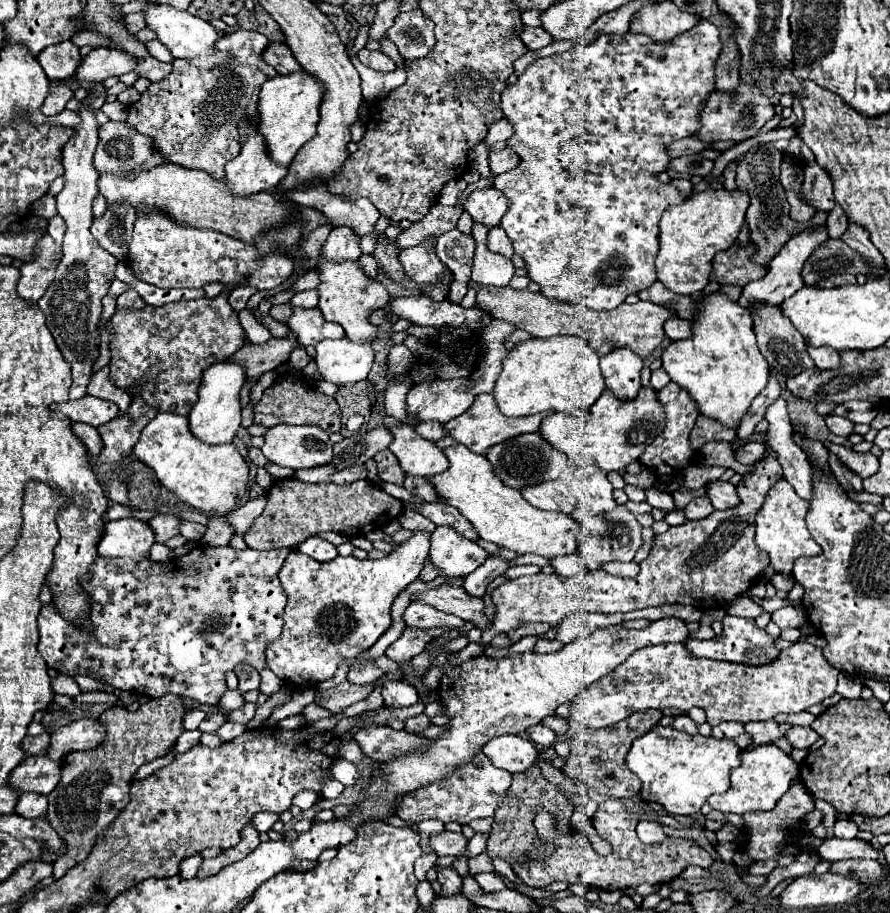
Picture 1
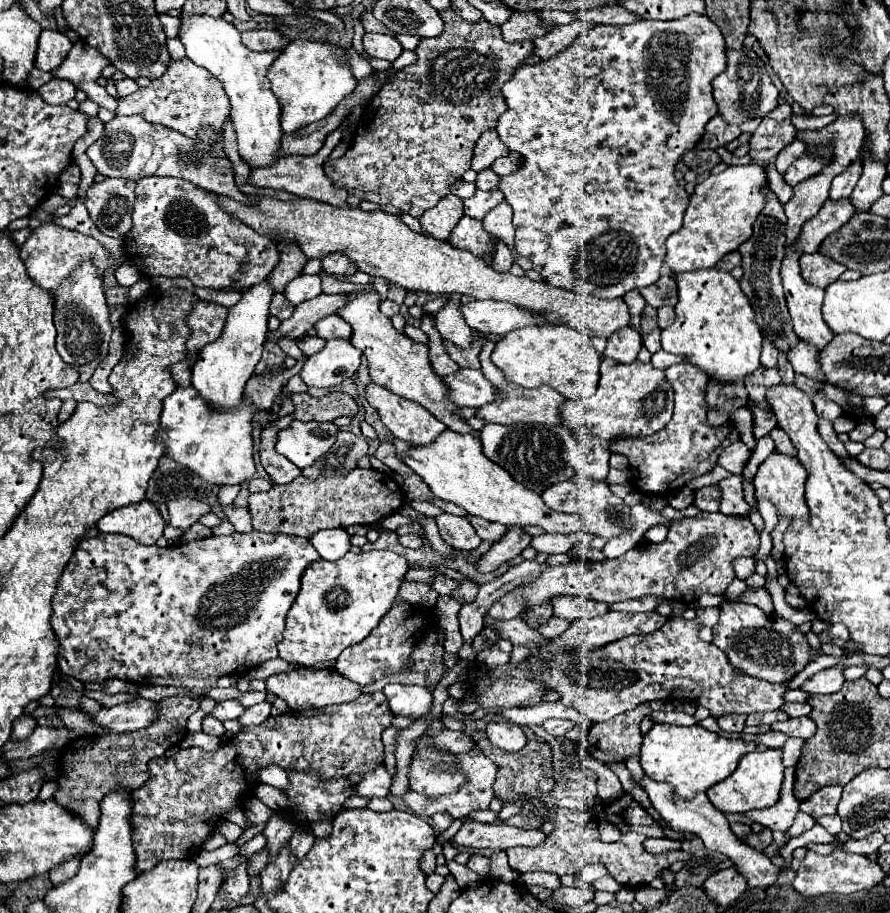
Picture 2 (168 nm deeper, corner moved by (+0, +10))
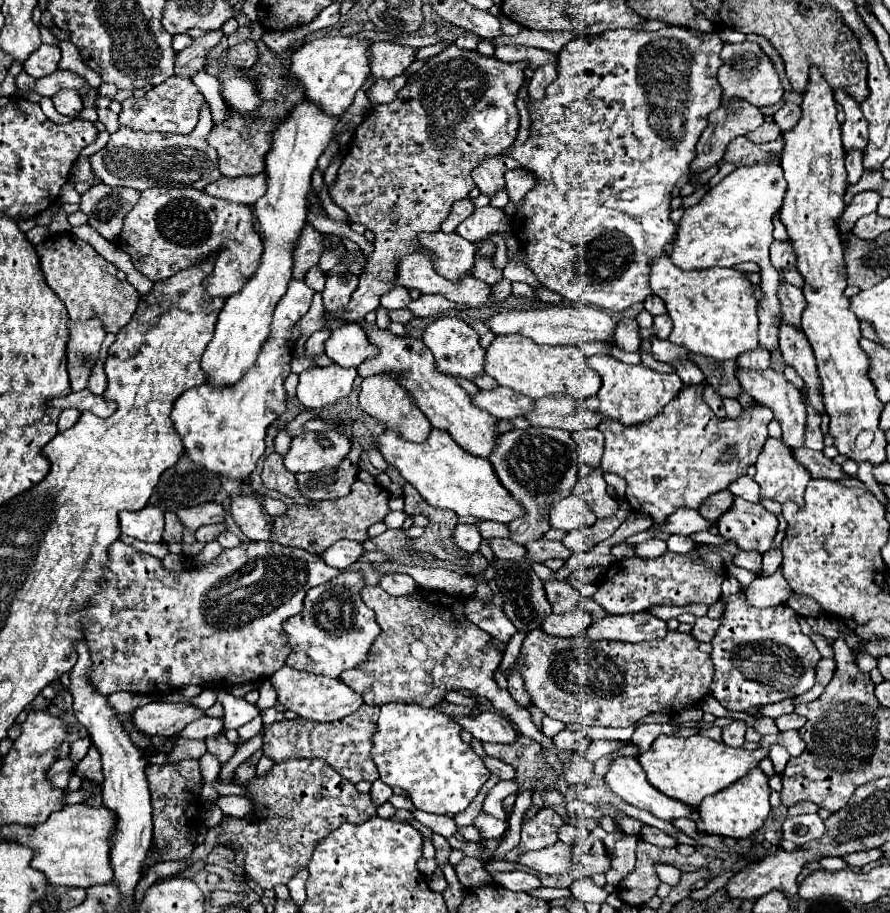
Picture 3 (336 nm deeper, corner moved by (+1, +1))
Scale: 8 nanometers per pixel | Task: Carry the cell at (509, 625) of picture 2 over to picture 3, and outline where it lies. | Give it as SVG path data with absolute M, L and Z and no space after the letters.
M533 629L525 637L521 653L525 655L525 665L521 667L521 673L523 673L525 687L527 687L527 691L533 699L533 705L537 705L545 715L549 715L553 719L559 719L567 725L577 723L577 725L601 725L601 727L629 727L629 725L637 723L639 719L643 719L649 713L679 713L681 709L693 707L693 705L699 703L701 697L709 695L709 683L713 681L711 657L707 653L699 651L699 643L691 637L691 633L679 633L679 631L669 631L667 637L655 639L655 641L649 641L649 643L621 643L621 641L605 641L605 639L603 641L591 641L591 639L585 637L585 633L561 639L561 637L545 635L543 629Z

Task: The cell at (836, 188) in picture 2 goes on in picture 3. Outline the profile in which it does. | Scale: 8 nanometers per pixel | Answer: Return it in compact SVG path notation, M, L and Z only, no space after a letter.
M847 151L847 173L849 183L857 183L863 175L863 151Z

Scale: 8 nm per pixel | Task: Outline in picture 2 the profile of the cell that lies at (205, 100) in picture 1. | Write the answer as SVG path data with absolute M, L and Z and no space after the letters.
M188 58L182 60L170 60L166 72L152 80L150 86L136 90L134 94L120 98L116 114L122 112L136 112L146 122L162 124L166 128L172 128L188 138L198 138L198 130L202 126L210 126L216 132L216 144L212 144L212 154L218 158L224 158L224 126L230 118L230 102L226 98L226 92L222 90L222 82L214 78L206 68L196 66Z

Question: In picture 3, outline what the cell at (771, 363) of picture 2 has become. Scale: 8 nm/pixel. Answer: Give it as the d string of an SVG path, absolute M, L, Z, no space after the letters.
M761 159L755 165L743 165L737 167L733 173L729 173L721 183L717 183L713 189L705 193L705 197L689 207L679 223L677 239L673 241L673 253L671 259L681 269L705 269L705 267L733 267L743 261L755 261L761 267L763 273L763 299L757 307L759 315L759 343L767 347L769 351L777 347L777 327L783 321L781 303L777 297L779 289L779 271L769 261L769 247L773 243L773 217L781 209L783 197L785 197L785 179L779 159Z

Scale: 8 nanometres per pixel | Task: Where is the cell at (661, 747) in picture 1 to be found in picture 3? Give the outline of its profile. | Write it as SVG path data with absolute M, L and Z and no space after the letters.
M661 735L653 741L651 749L639 755L639 763L655 789L661 789L663 795L677 799L685 805L699 807L701 801L709 795L719 793L721 789L739 781L745 773L759 765L760 760L767 757L769 749L758 748L747 750L743 747L735 749L721 741L713 741L701 735L693 737L669 737Z

